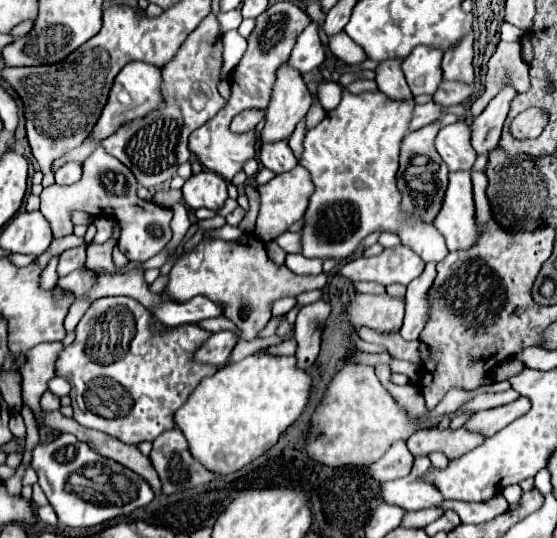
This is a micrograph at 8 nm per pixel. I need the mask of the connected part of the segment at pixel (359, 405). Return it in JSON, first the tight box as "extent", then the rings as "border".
{"extent":[304,364,468,467],"border":[[[348,364],[338,371],[328,383],[324,397],[312,415],[312,425],[308,439],[304,443],[308,459],[328,465],[328,467],[364,467],[378,461],[392,443],[406,441],[418,429],[432,429],[448,417],[454,419],[468,411],[454,411],[450,415],[442,415],[436,421],[422,419],[412,423],[406,409],[394,401],[394,397],[382,387],[372,366]]]}

